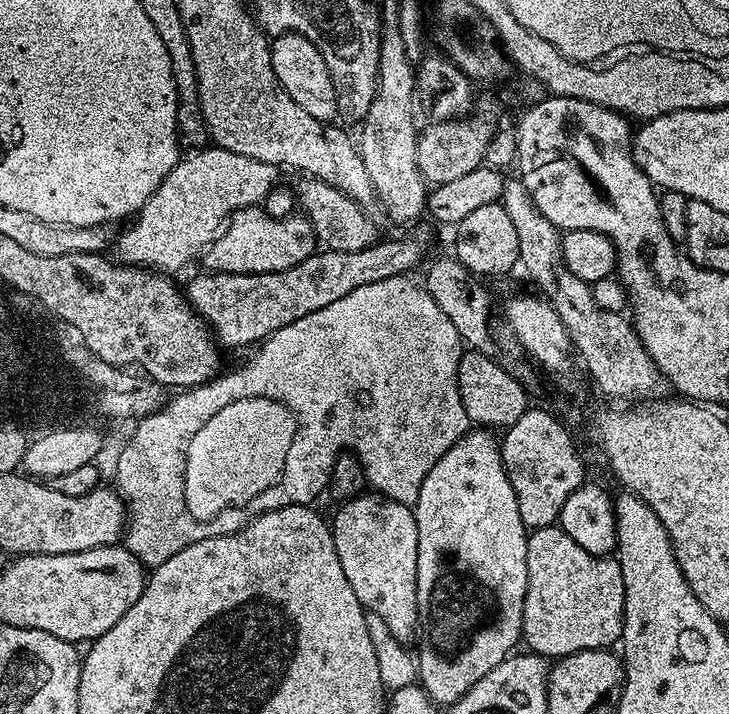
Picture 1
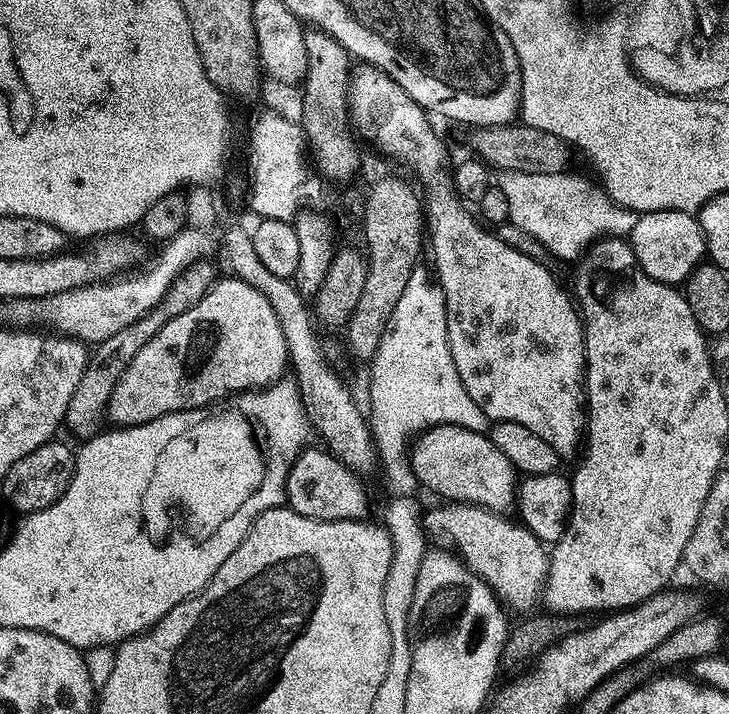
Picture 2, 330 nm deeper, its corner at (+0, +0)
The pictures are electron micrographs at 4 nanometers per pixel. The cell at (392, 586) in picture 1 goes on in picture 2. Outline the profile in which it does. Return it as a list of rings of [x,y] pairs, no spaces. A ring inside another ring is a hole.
[[[308,446],[297,455],[296,461],[288,475],[284,487],[287,507],[293,508],[298,514],[309,516],[315,520],[364,520],[368,512],[368,492],[359,475],[351,472],[343,462],[323,447]]]

